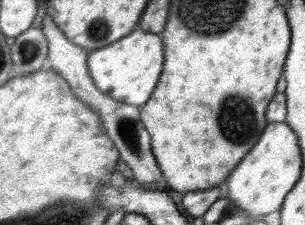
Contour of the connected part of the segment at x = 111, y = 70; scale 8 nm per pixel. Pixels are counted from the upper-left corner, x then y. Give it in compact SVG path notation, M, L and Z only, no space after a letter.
M137 29L113 45L91 52L90 69L96 84L107 95L123 103L146 106L163 71L163 41L160 34Z

